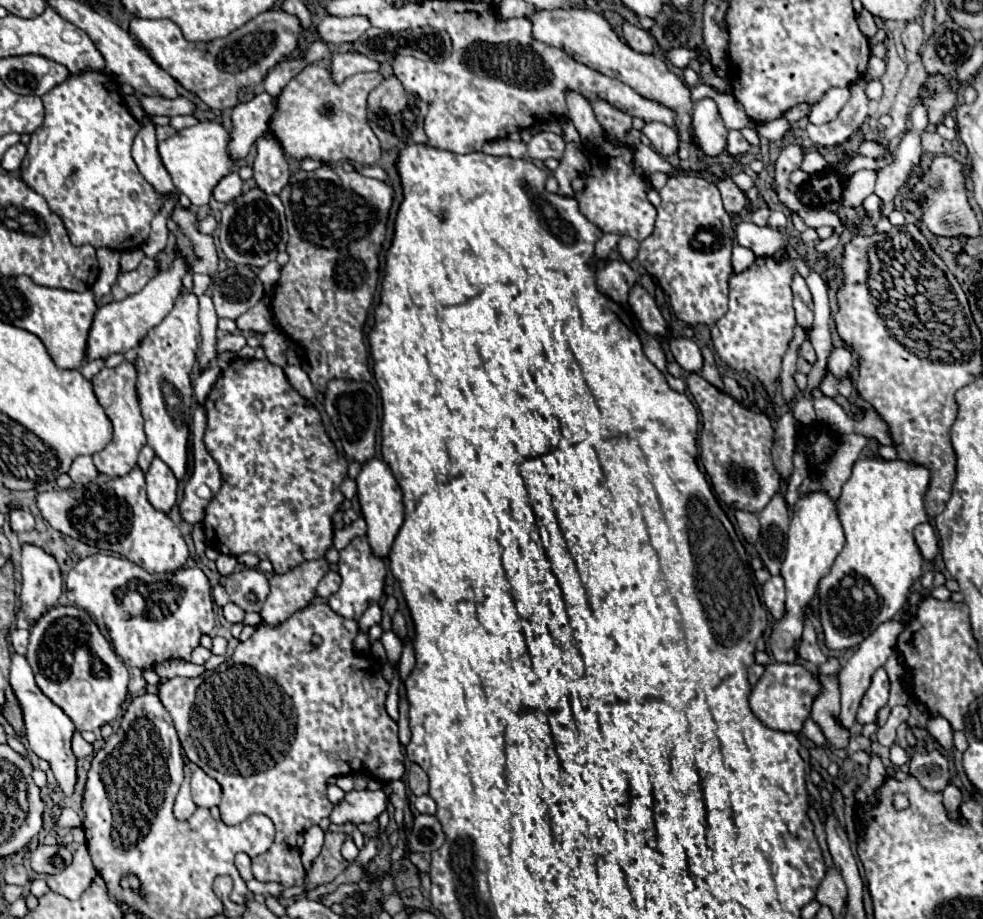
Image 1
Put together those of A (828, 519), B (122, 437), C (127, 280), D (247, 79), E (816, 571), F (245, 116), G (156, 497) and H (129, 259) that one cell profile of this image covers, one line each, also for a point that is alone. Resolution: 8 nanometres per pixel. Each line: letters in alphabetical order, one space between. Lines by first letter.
A E
B
C
D
F
G
H

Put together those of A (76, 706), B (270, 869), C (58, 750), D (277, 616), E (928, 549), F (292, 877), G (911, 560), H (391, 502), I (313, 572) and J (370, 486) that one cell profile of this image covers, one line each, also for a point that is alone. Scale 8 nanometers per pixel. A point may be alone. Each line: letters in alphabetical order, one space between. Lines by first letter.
A
B F
C
D I
E
G
H J

